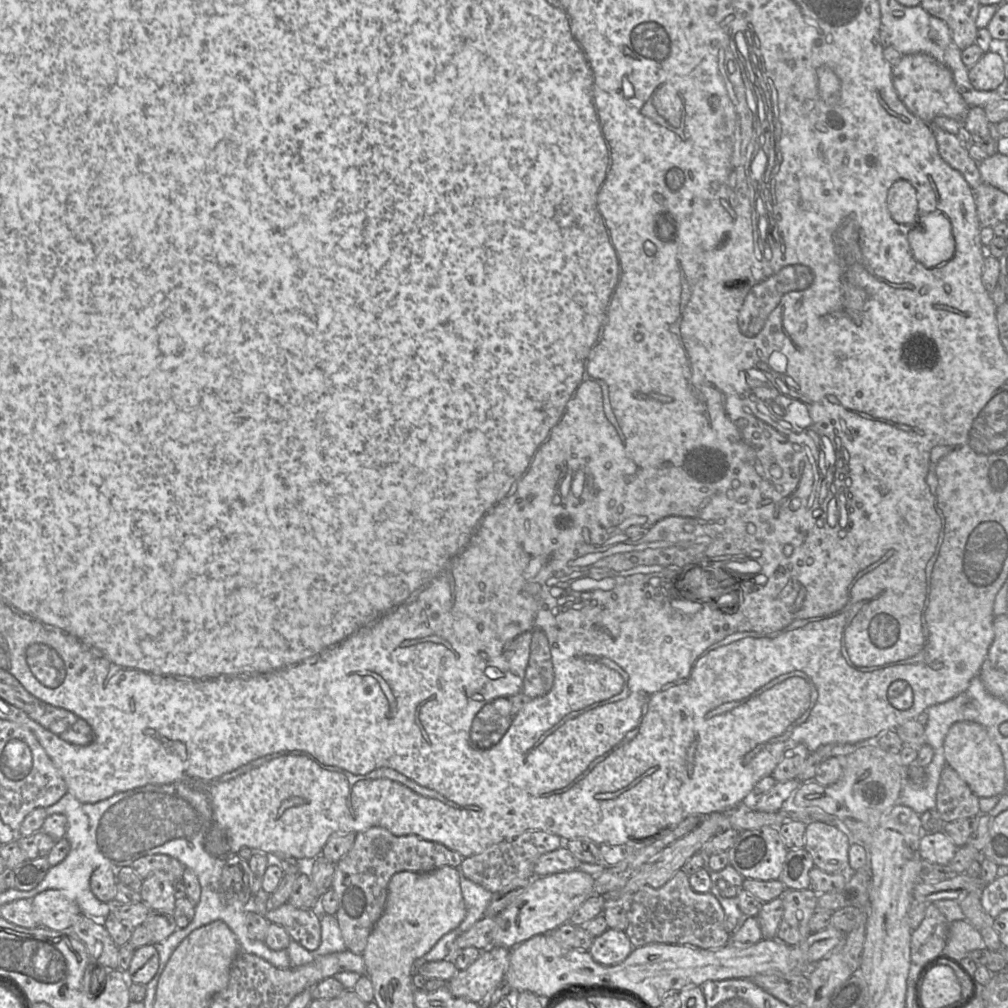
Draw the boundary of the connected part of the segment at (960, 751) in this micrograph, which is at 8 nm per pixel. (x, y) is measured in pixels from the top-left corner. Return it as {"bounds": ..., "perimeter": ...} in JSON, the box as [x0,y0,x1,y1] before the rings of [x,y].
{"bounds":[944,721,1006,797],"perimeter":[[[972,721],[954,723],[944,740],[946,764],[952,767],[979,797],[1001,794],[1006,786],[1005,763],[1000,747],[990,737],[986,728]]]}

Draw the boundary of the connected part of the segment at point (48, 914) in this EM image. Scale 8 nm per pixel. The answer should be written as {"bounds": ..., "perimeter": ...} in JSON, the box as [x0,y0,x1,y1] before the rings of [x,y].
{"bounds":[31,889,82,930],"perimeter":[[[55,889],[35,895],[31,902],[39,926],[51,930],[69,930],[82,913],[75,902]]]}

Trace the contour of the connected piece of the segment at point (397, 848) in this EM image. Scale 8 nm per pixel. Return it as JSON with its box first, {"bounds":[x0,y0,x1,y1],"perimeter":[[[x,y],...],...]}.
{"bounds":[331,827,463,955],"perimeter":[[[371,827],[358,832],[352,848],[336,864],[331,888],[334,890],[338,909],[335,914],[345,945],[351,952],[361,955],[376,922],[384,912],[388,897],[388,885],[392,876],[401,871],[430,872],[443,866],[459,868],[463,857],[441,843],[416,835],[396,836],[383,827]]]}

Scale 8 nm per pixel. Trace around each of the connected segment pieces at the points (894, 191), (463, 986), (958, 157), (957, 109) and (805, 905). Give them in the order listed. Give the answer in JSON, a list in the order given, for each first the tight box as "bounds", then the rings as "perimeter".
[{"bounds":[887,180,918,223],"perimeter":[[[897,180],[887,193],[887,205],[891,217],[899,223],[913,223],[918,210],[916,190],[906,180]]]},{"bounds":[446,946,511,1003],"perimeter":[[[491,946],[465,970],[459,971],[446,984],[454,997],[479,1003],[504,979],[509,968],[511,949]]]},{"bounds":[930,124,983,189],"perimeter":[[[930,124],[930,127],[935,136],[940,156],[962,174],[972,189],[979,186],[983,180],[978,164],[970,157],[966,144],[962,144],[956,135],[934,124]]]},{"bounds":[892,53,970,125],"perimeter":[[[924,53],[903,55],[892,68],[894,88],[906,106],[916,117],[931,123],[938,116],[945,116],[963,125],[970,106],[965,102],[953,79],[951,71],[930,55]]]},{"bounds":[776,889,818,946],"perimeter":[[[787,889],[780,898],[784,912],[776,939],[788,946],[798,946],[811,934],[809,921],[818,910],[818,895],[812,889]]]}]

